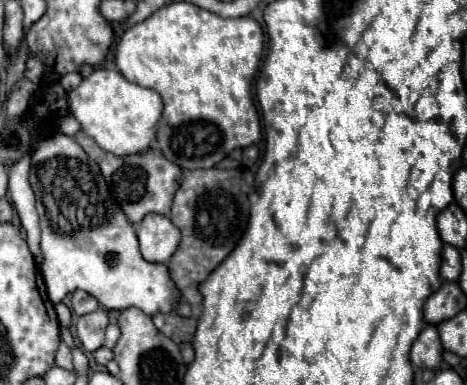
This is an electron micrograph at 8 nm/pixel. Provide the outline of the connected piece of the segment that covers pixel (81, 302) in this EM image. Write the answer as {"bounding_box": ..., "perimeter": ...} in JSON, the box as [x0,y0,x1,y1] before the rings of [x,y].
{"bounding_box":[73,290,99,316],"perimeter":[[[83,290],[73,292],[73,310],[75,310],[77,316],[83,316],[83,314],[93,312],[93,310],[97,310],[97,308],[99,308],[99,302],[97,302],[91,294],[87,294],[87,292],[83,292]]]}

